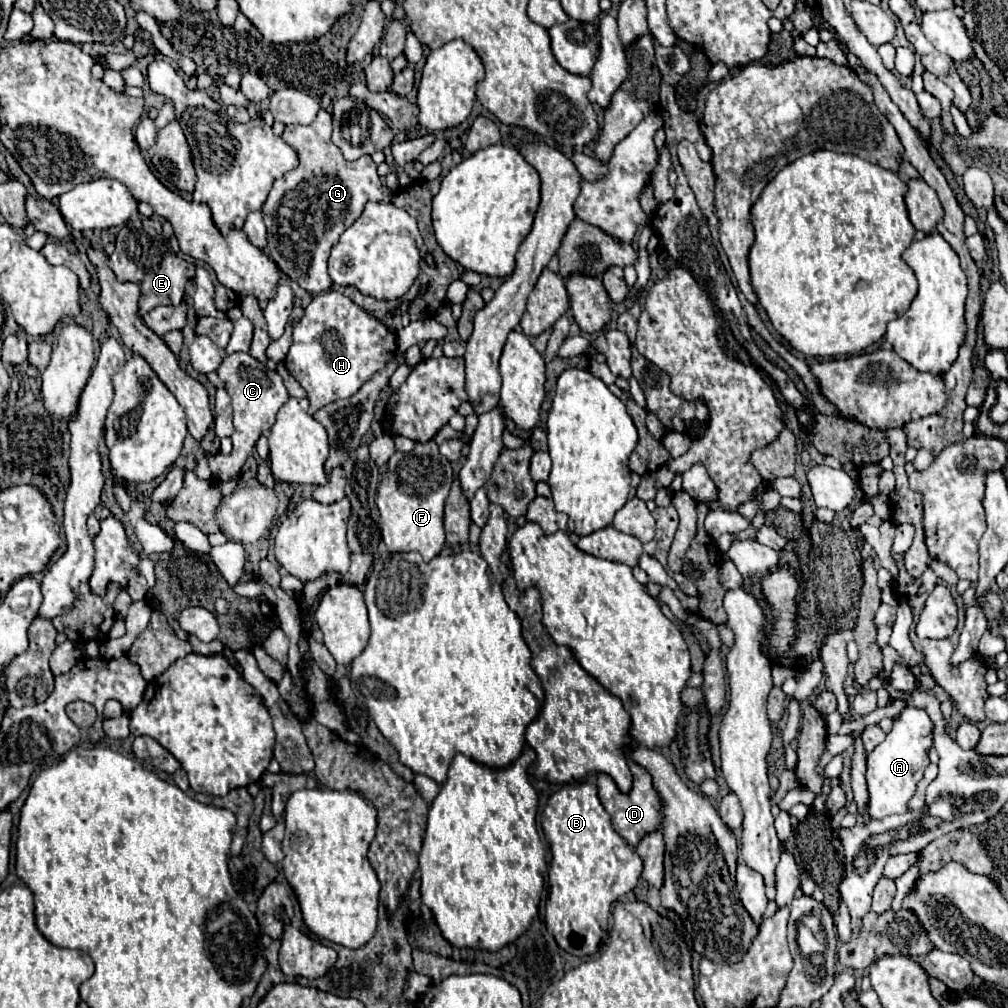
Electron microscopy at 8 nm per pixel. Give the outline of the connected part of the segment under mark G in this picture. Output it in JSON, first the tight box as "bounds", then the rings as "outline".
{"bounds":[263,110,381,292],"outline":[[[319,110],[317,118],[307,126],[287,126],[283,132],[283,140],[297,148],[299,166],[289,170],[281,178],[273,182],[267,202],[263,204],[263,218],[267,226],[267,250],[269,256],[281,266],[283,272],[289,274],[293,282],[309,292],[325,292],[331,288],[331,276],[327,272],[327,258],[331,246],[339,240],[339,236],[359,218],[367,200],[381,200],[381,180],[377,176],[377,164],[371,156],[361,156],[355,162],[345,160],[341,150],[331,142],[331,114]]]}

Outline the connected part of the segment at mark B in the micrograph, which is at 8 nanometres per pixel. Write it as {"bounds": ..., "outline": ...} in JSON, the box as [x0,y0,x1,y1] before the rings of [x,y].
{"bounds":[541,782,643,956],"outline":[[[593,782],[565,784],[555,792],[543,810],[541,826],[553,856],[545,926],[565,952],[573,956],[595,954],[607,932],[611,904],[637,886],[643,862],[635,848],[613,830]]]}

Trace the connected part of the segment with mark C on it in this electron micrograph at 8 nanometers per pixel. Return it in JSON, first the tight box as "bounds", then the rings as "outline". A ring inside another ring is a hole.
{"bounds":[211,354,289,482],"outline":[[[229,354],[221,366],[217,368],[217,374],[225,382],[225,390],[231,396],[231,406],[233,406],[233,424],[241,426],[241,436],[233,436],[233,452],[229,456],[215,456],[211,460],[211,472],[217,480],[229,482],[229,480],[239,480],[243,464],[247,456],[253,452],[253,446],[257,438],[263,434],[263,430],[269,430],[275,424],[275,416],[279,408],[287,402],[289,392],[285,394],[285,384],[283,378],[277,372],[271,372],[265,364],[257,362],[249,354]]]}

